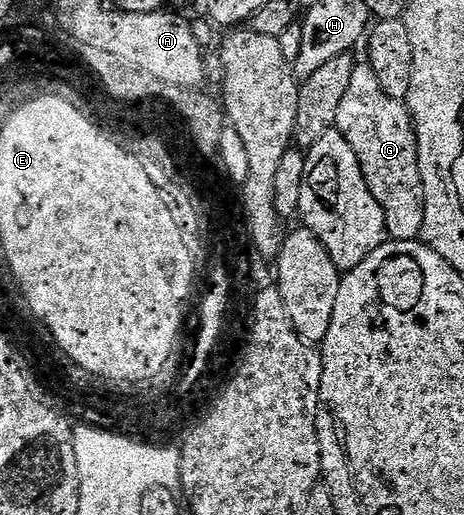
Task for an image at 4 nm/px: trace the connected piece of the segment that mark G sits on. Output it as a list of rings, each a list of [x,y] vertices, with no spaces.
[[[356,63],[335,126],[338,131],[342,131],[353,150],[370,193],[385,214],[388,237],[392,240],[411,241],[418,239],[423,229],[422,199],[410,186],[418,171],[419,155],[411,113],[406,103],[399,101],[398,104],[391,96],[394,95],[382,90],[370,64]]]

